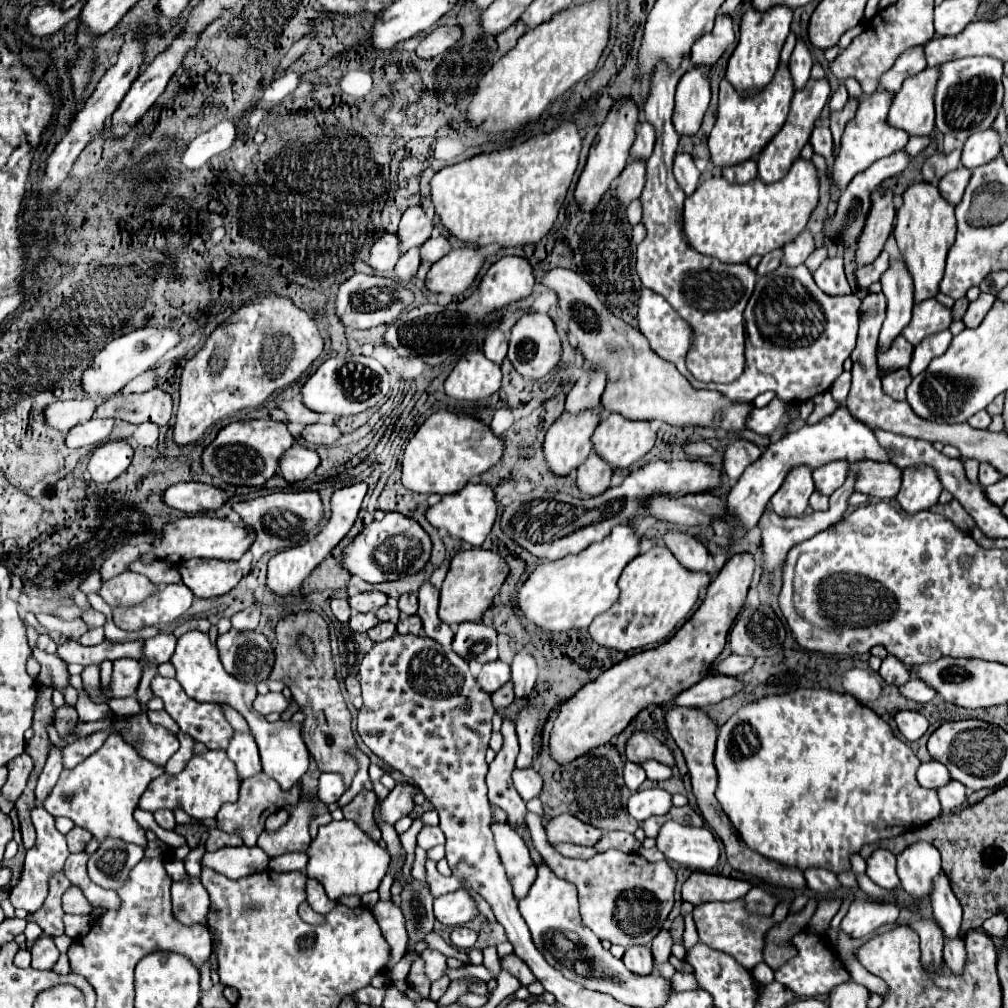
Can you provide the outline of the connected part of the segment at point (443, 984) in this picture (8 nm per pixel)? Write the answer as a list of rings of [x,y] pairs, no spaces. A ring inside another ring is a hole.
[[[441,977],[439,981],[433,981],[433,985],[431,985],[431,999],[439,1001],[439,997],[447,991],[447,987],[449,987],[449,977]]]

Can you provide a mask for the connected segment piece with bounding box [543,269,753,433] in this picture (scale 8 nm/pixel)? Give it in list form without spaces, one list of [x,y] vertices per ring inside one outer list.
[[[553,269],[543,277],[543,285],[551,287],[553,291],[557,291],[559,295],[559,309],[563,313],[567,313],[569,319],[569,331],[575,335],[577,339],[577,347],[583,351],[585,359],[591,363],[591,369],[603,369],[607,373],[607,387],[605,393],[601,397],[601,403],[605,407],[605,411],[609,413],[621,413],[623,417],[629,419],[659,419],[671,425],[691,425],[691,427],[713,427],[713,417],[715,413],[723,413],[723,421],[721,421],[721,431],[743,431],[745,429],[745,417],[749,415],[749,411],[753,409],[753,405],[749,403],[731,403],[727,397],[723,397],[717,391],[705,391],[705,389],[695,389],[689,385],[689,381],[675,369],[675,365],[671,365],[669,361],[663,361],[655,351],[651,351],[649,341],[639,333],[637,327],[627,325],[625,321],[621,321],[619,317],[615,317],[597,297],[597,293],[593,291],[593,287],[575,271],[569,269]]]

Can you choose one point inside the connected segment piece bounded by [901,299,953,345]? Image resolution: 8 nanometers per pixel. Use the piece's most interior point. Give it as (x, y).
(929, 317)

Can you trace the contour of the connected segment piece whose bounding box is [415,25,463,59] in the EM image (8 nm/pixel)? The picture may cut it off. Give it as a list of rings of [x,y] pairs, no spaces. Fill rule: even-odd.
[[[459,25],[437,27],[419,43],[419,47],[415,51],[421,59],[431,59],[431,57],[447,51],[451,45],[455,45],[461,39],[461,35],[463,35],[463,31]]]

